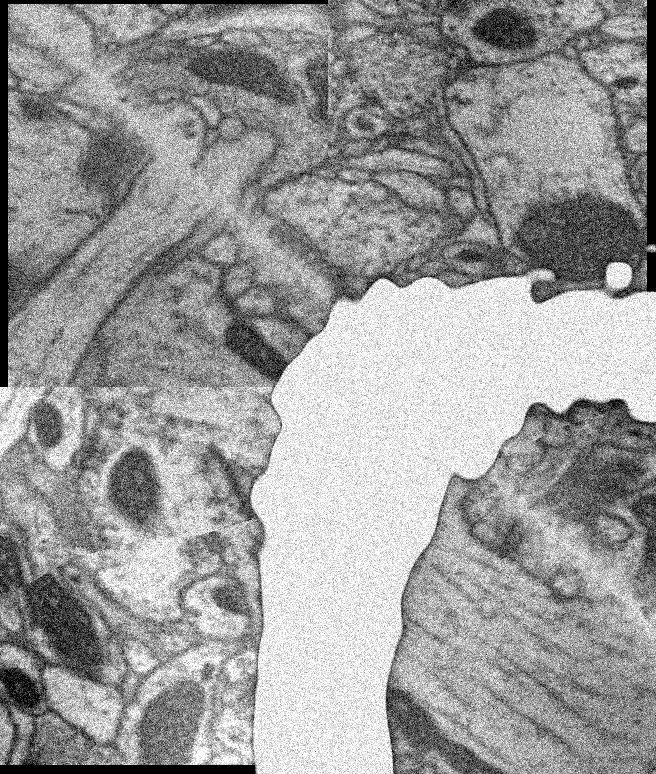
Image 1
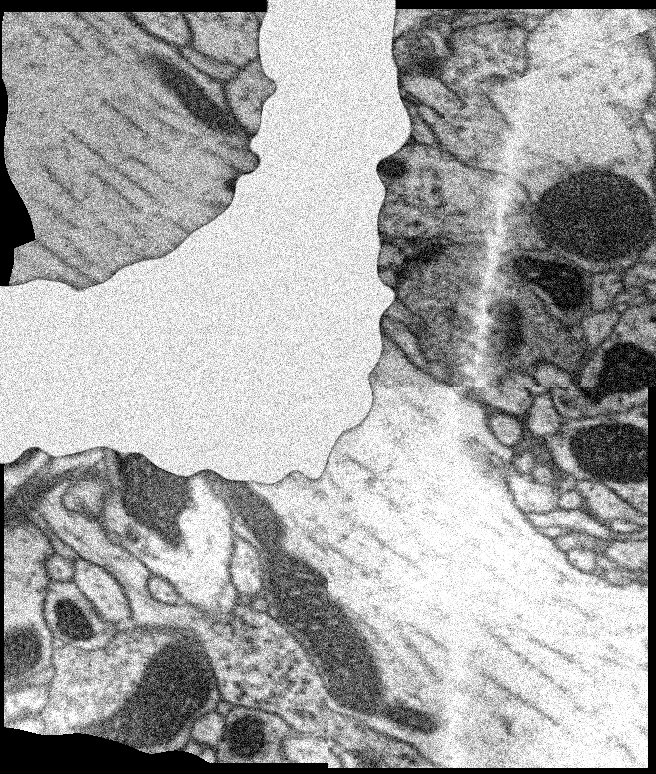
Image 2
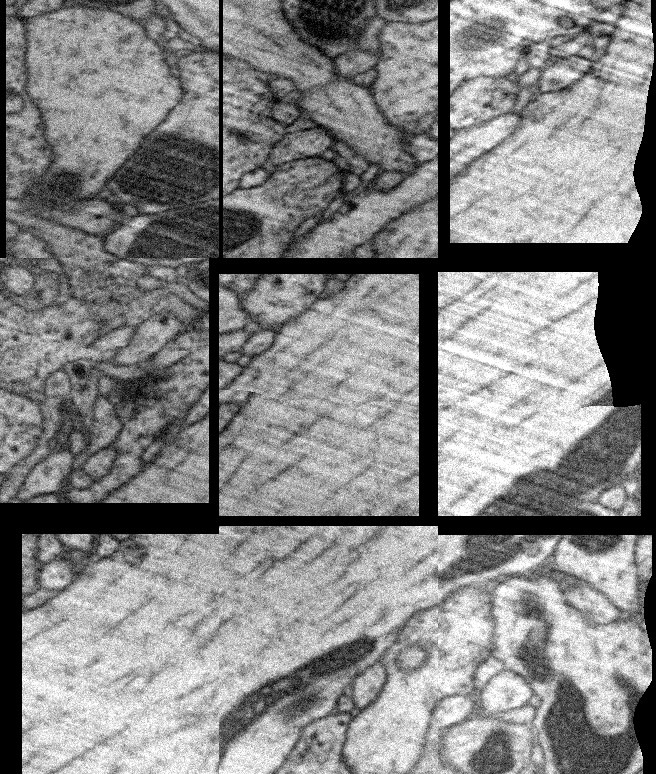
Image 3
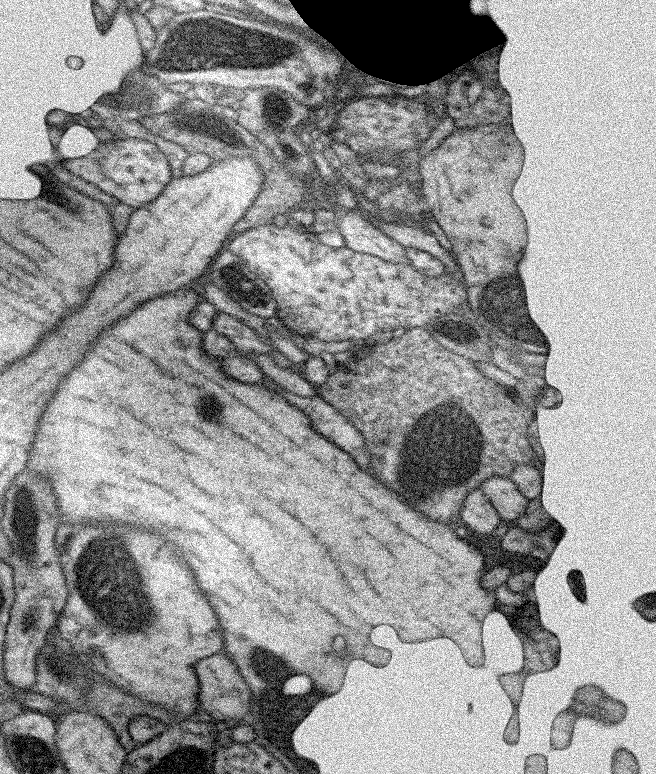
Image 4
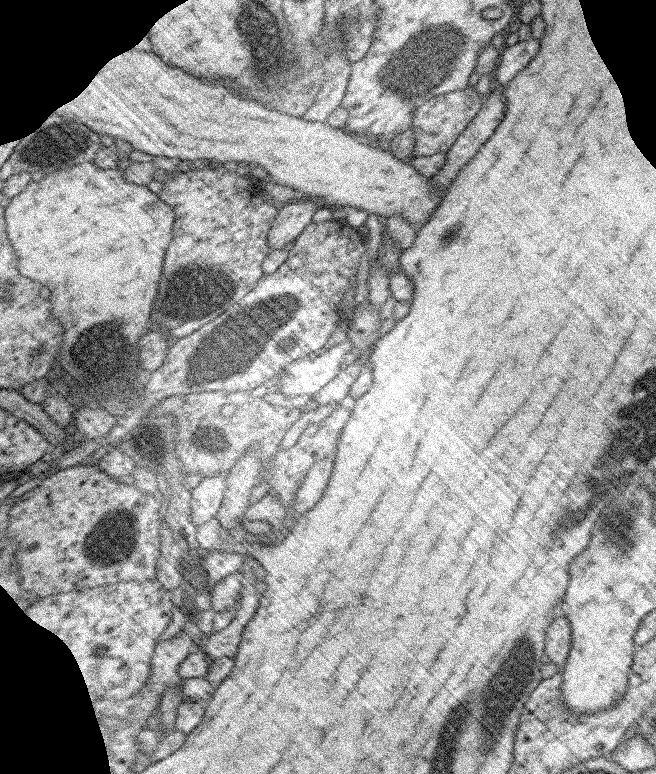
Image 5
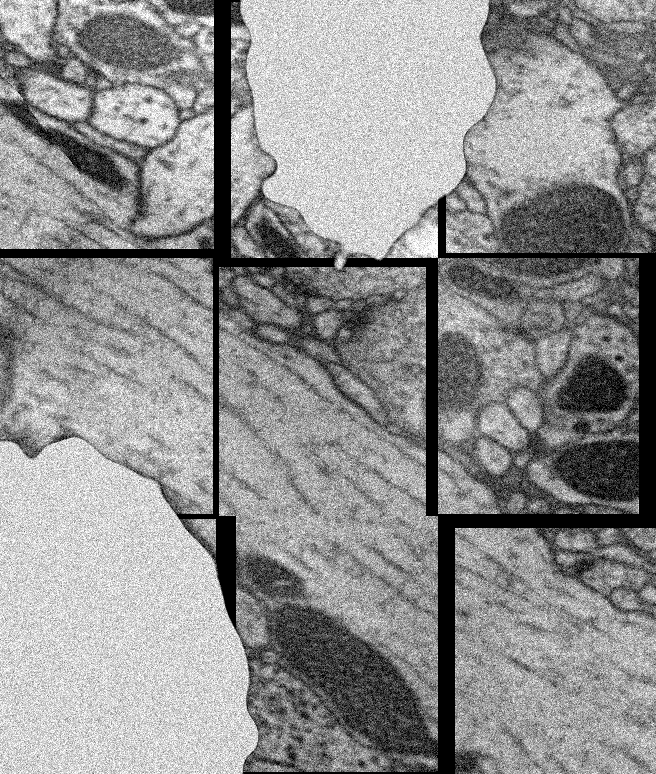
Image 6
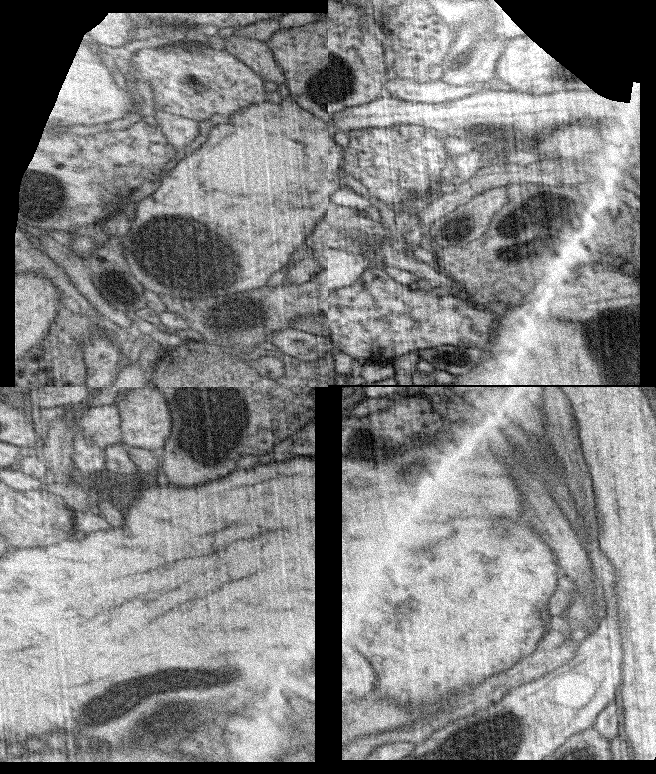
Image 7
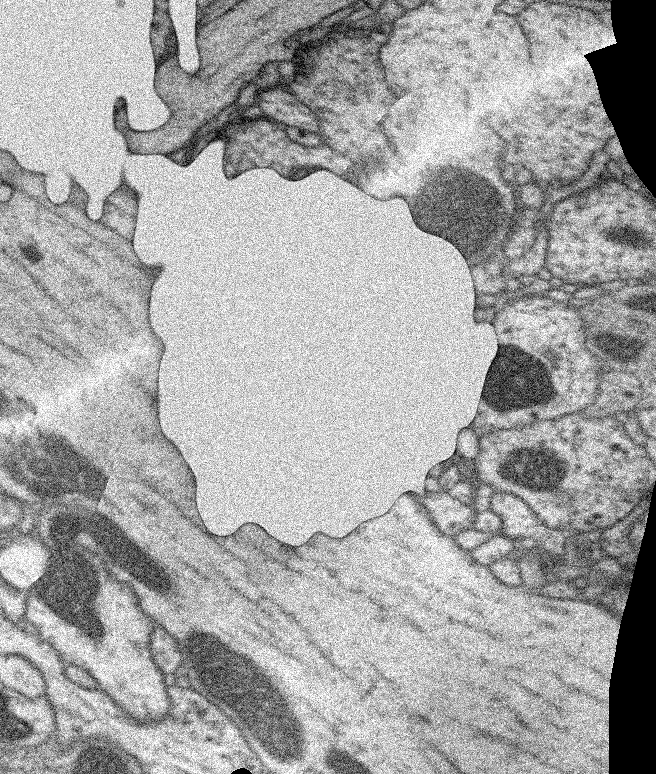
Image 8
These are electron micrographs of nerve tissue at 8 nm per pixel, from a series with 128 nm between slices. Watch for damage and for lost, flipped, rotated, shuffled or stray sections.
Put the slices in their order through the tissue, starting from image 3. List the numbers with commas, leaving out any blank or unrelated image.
3, 5, 8, 2, 6, 4, 1, 7

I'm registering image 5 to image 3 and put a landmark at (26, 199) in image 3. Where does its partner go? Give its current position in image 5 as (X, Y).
(70, 370)

